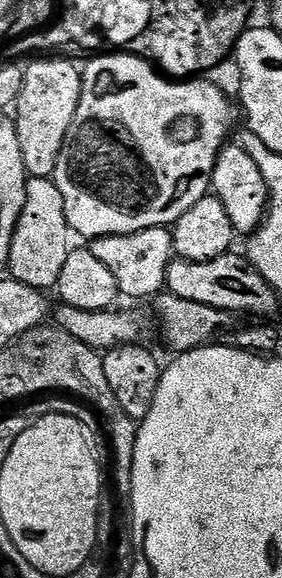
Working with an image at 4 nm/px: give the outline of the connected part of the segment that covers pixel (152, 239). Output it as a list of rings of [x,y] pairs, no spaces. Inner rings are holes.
[[[168,227],[148,228],[135,234],[101,236],[88,245],[91,254],[111,270],[117,283],[117,291],[122,297],[130,296],[133,300],[145,300],[156,297],[166,287],[165,279],[169,265],[175,259],[173,234]],[[161,288],[161,289],[160,289]]]

